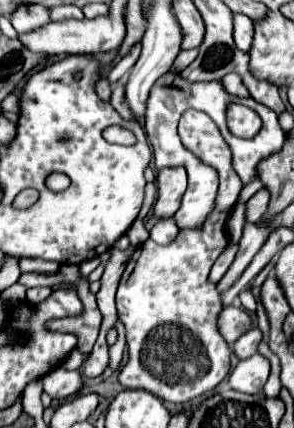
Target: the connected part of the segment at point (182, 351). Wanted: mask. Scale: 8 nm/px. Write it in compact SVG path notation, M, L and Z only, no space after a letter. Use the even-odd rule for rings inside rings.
M188 110L180 120L178 132L182 144L220 174L214 212L210 212L202 228L180 230L172 244L158 246L152 240L140 244L126 264L116 292L116 306L118 318L126 326L126 344L132 354L132 388L184 406L210 394L230 372L230 346L216 326L222 300L216 284L208 282L208 274L228 246L226 218L238 200L242 180L232 170L230 148L210 116Z

